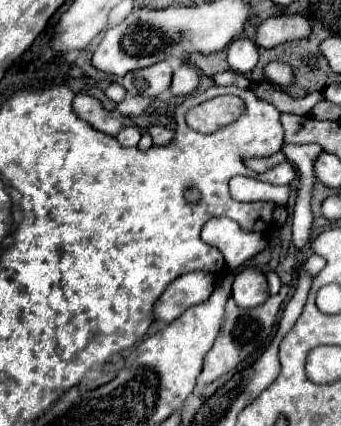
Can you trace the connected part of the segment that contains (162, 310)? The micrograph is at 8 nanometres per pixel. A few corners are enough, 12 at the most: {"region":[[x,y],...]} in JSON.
{"region":[[208,271],[174,279],[154,305],[158,323],[170,323],[216,287]]}

